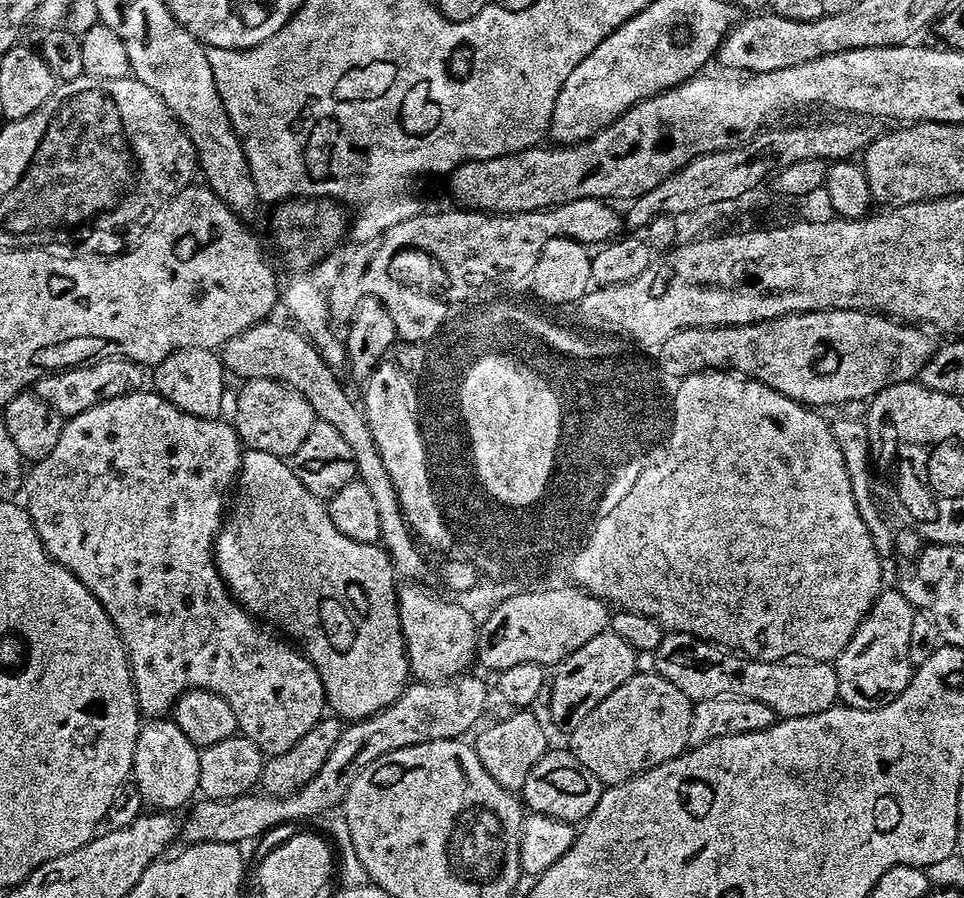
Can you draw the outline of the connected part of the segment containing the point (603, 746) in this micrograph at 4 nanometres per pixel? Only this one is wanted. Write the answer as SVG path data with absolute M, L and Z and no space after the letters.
M658 674L630 678L598 710L571 729L573 756L591 770L605 786L625 784L643 772L654 770L690 748L690 718L694 701L674 682L666 682Z

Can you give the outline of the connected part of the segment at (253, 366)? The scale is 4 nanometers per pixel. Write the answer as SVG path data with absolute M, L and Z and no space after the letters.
M272 323L256 324L238 338L231 340L222 352L225 369L231 375L233 372L240 382L277 380L279 384L284 384L287 388L292 388L298 394L302 394L306 402L310 402L310 406L318 410L319 419L325 424L334 426L346 438L346 442L350 442L354 450L358 478L362 483L370 486L370 494L374 494L374 502L378 505L378 514L382 521L380 544L391 556L393 565L422 562L424 564L425 553L420 553L421 545L414 532L412 534L408 529L408 520L404 517L406 508L400 503L396 482L391 480L390 470L387 469L383 454L376 443L376 437L371 432L365 411L359 403L356 405L352 401L351 394L344 389L343 382L336 377L337 369L333 365L326 363L318 354L300 356L302 336L299 331L291 327L279 328L278 325Z

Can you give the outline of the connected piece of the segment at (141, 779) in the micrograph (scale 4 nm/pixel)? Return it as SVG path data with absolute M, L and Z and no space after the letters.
M156 718L145 723L140 729L132 767L134 787L140 793L141 801L152 807L149 809L172 814L177 811L175 808L184 808L192 799L197 799L200 791L200 754L201 749L196 748L171 719Z

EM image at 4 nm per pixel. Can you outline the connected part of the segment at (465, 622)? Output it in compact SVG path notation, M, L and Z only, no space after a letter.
M412 584L409 588L401 587L400 597L400 631L404 634L404 647L408 650L408 666L411 675L417 681L425 684L442 684L455 681L457 676L465 675L469 671L468 666L477 659L478 639L476 631L478 625L466 609L459 603L443 600L440 596L432 596L428 588L420 584Z

